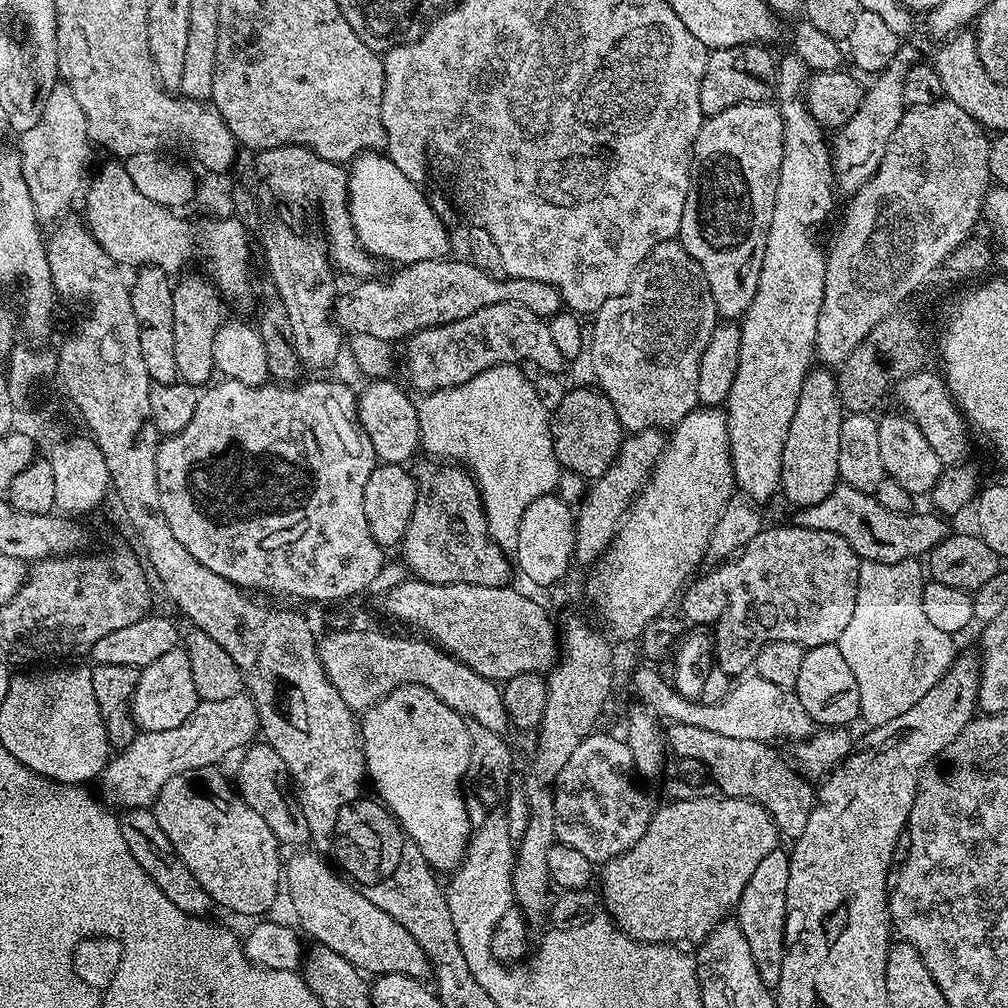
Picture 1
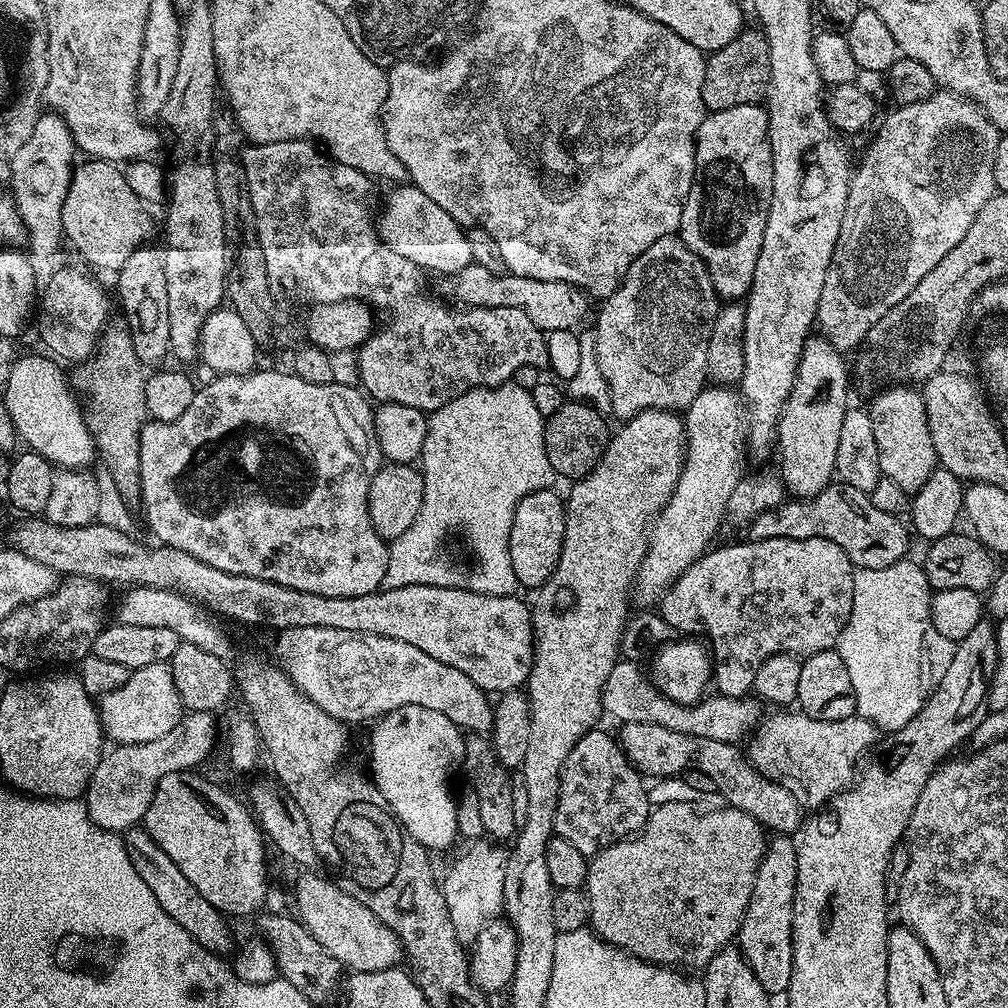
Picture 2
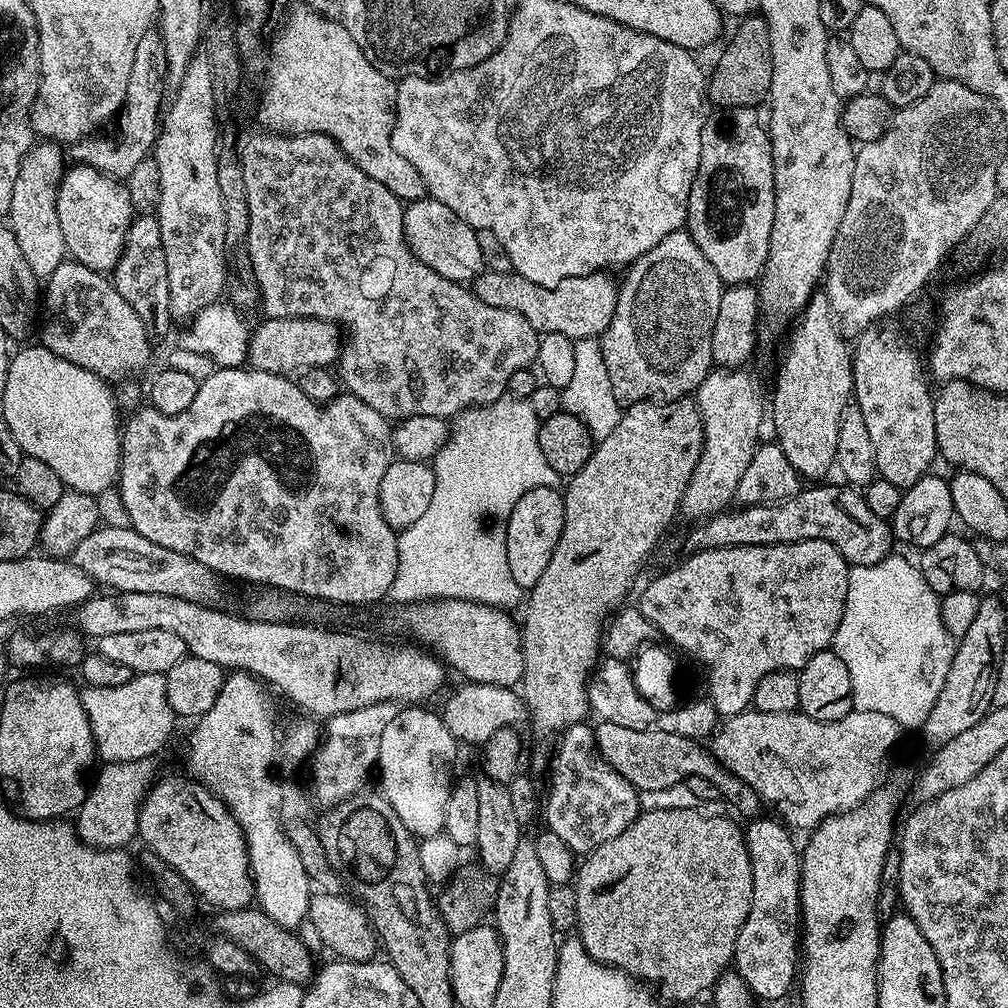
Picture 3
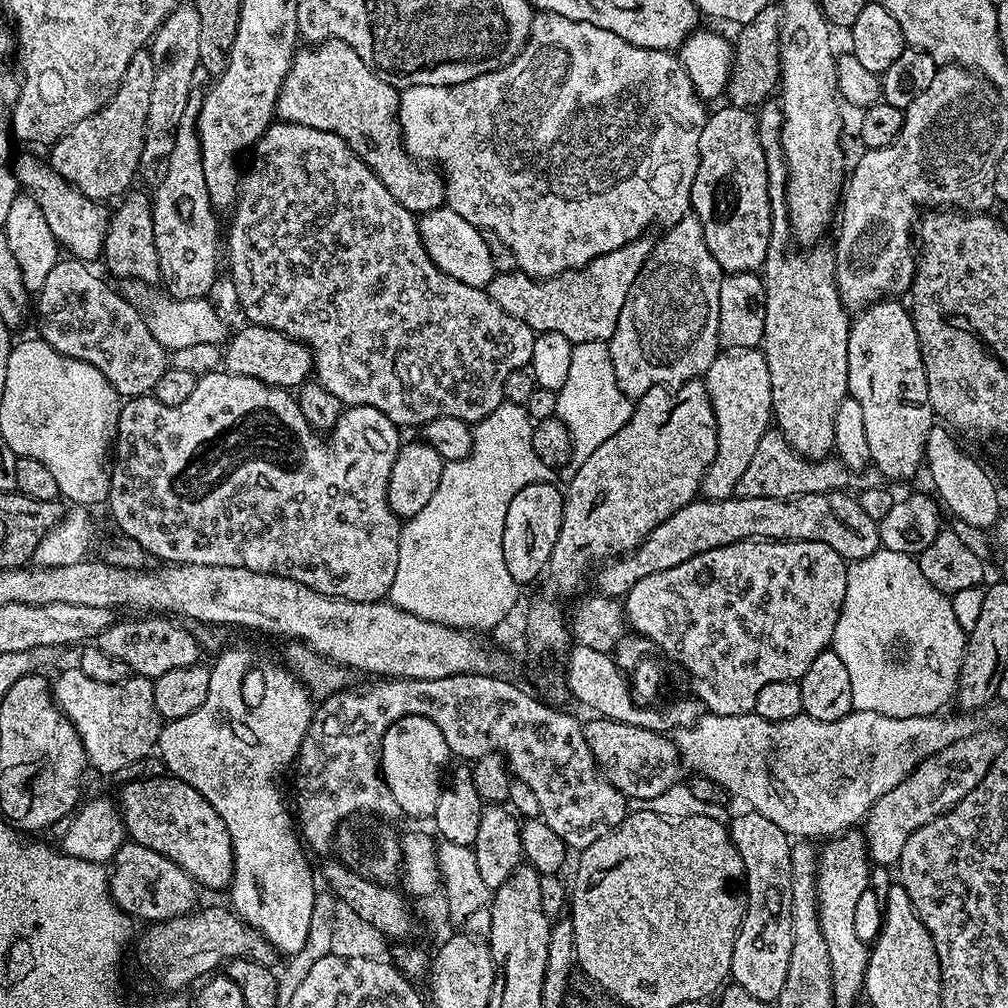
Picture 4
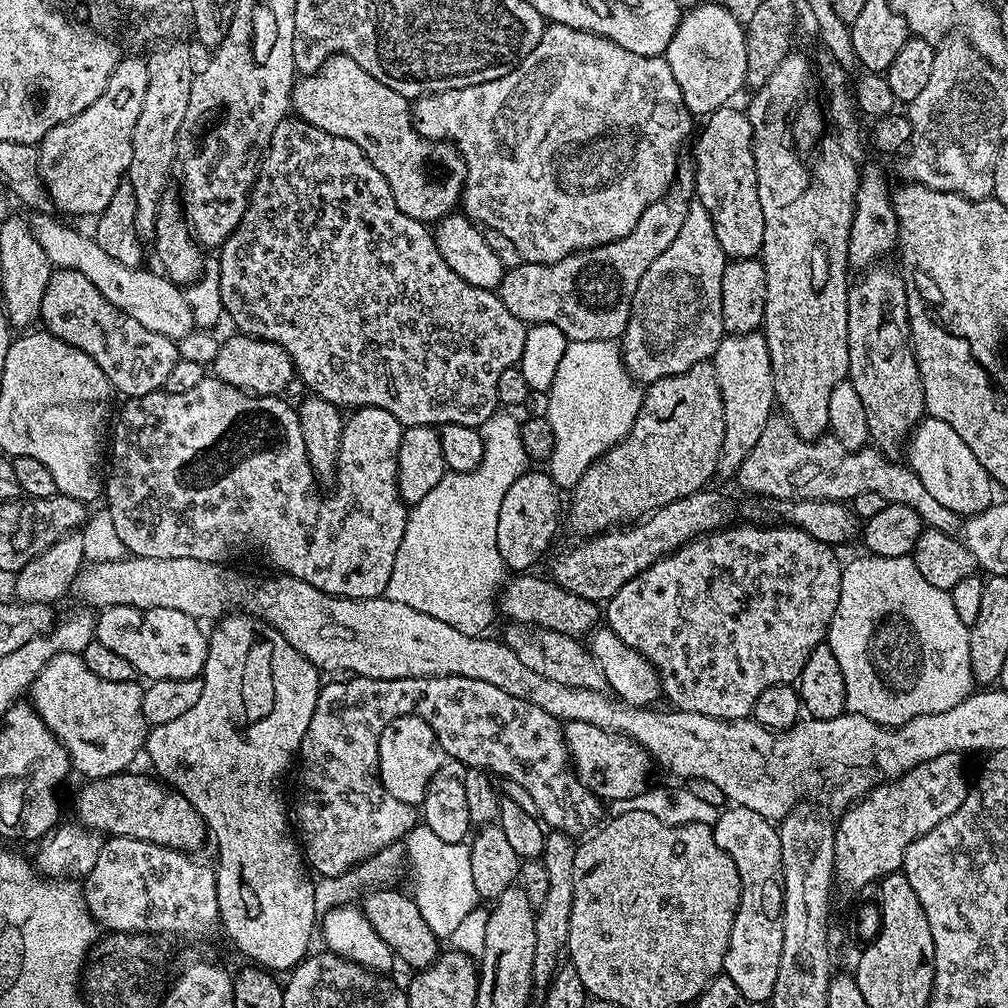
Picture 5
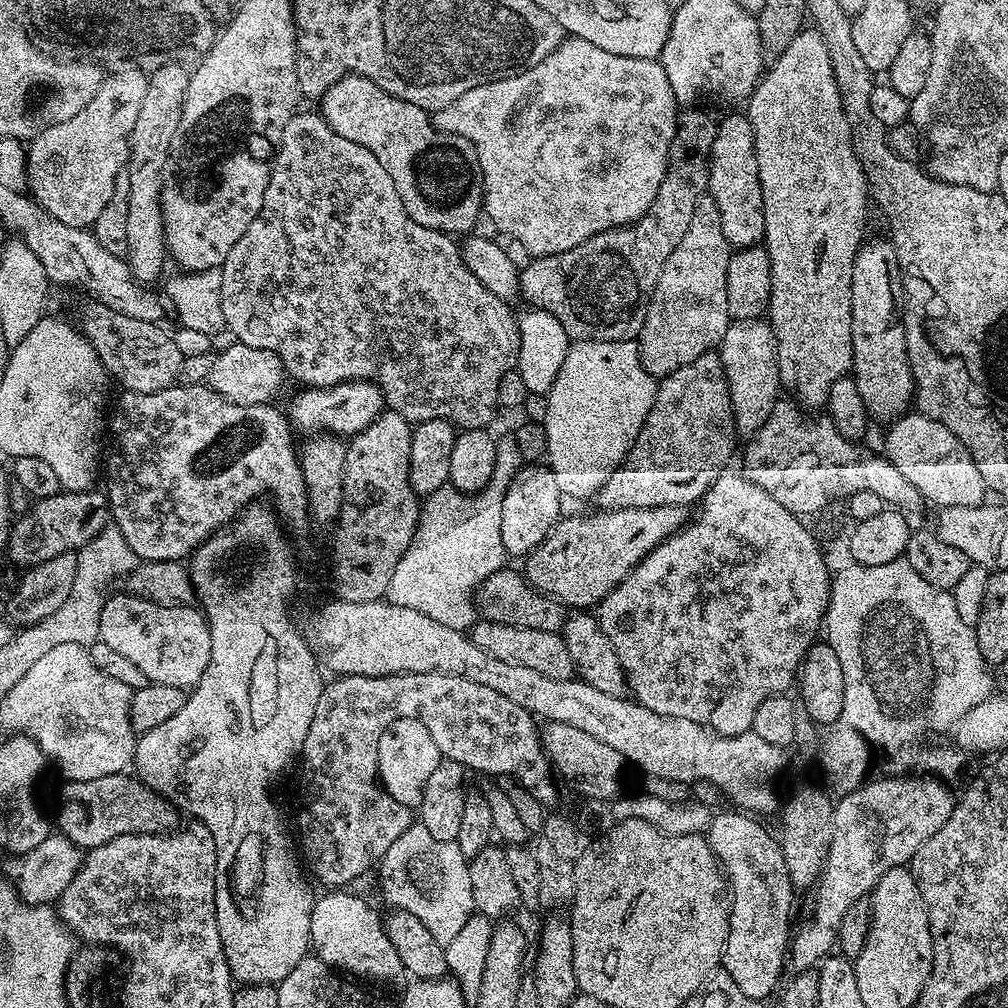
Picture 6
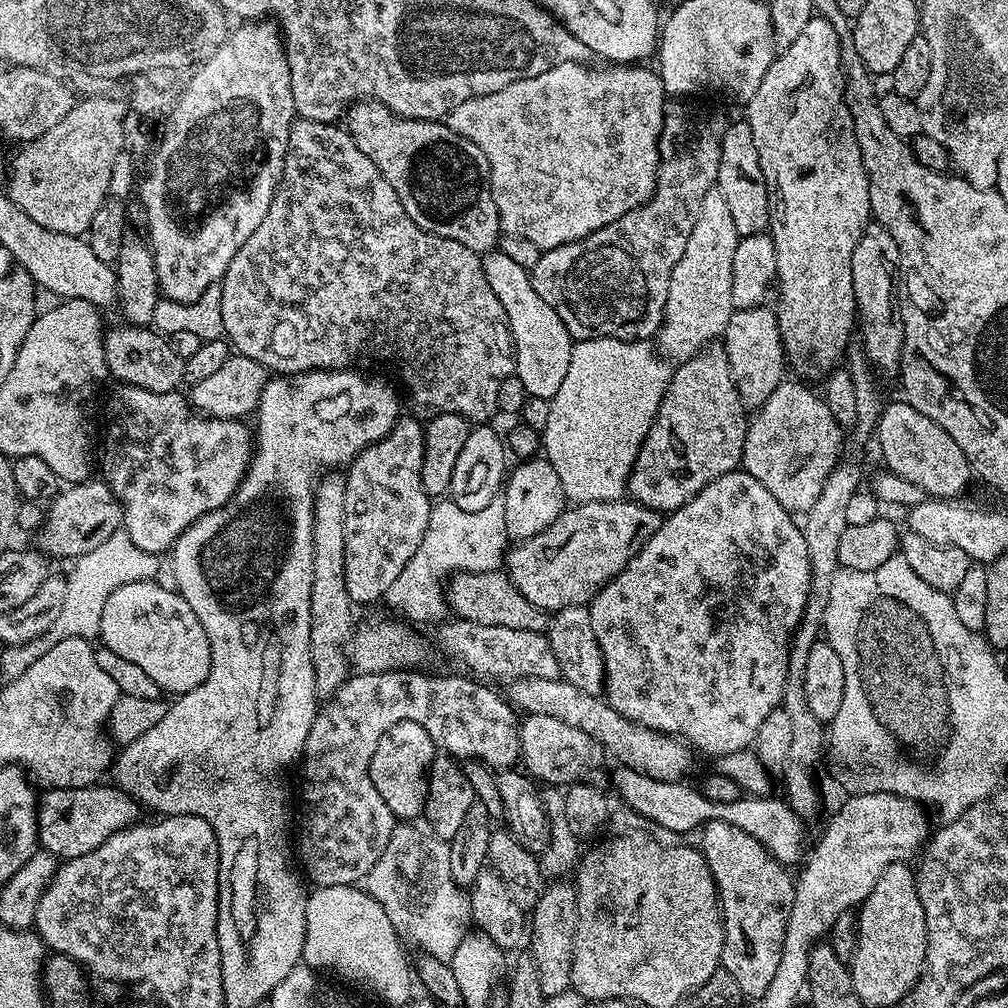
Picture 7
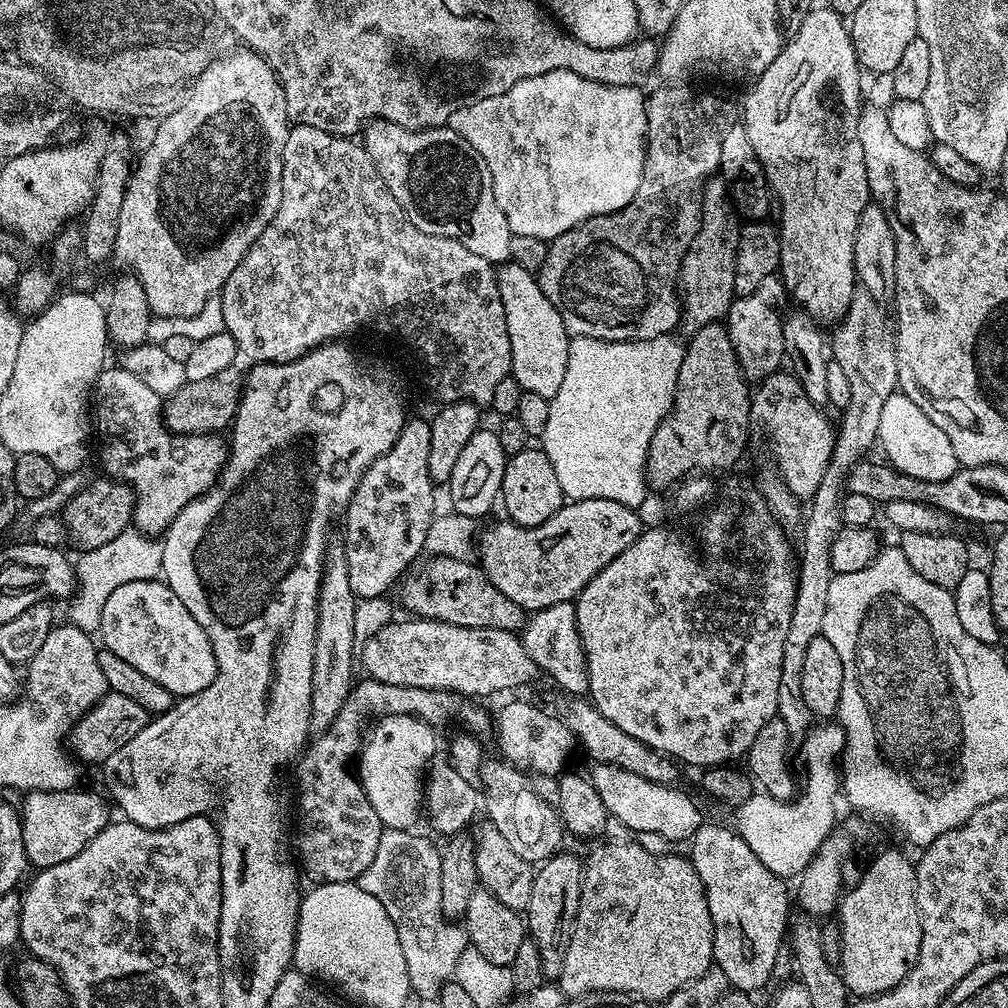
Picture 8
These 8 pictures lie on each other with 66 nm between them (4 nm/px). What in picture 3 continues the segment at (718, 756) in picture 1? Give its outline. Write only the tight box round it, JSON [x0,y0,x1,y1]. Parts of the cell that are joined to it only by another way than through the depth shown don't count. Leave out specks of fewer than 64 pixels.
[595,722,762,818]

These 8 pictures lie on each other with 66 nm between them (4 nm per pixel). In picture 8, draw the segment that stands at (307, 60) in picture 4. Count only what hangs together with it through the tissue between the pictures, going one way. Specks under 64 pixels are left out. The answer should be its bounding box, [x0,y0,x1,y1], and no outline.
[362,120,512,266]

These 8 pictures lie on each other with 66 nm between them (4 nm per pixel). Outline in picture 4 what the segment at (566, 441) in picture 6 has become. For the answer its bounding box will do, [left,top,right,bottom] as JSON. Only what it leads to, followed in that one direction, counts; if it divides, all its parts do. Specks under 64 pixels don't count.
[556,341,633,465]

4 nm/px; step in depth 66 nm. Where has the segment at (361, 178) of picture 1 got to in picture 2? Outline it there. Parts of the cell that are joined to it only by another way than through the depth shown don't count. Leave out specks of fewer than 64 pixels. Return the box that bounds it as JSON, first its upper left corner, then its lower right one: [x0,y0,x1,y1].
[380,186,472,274]

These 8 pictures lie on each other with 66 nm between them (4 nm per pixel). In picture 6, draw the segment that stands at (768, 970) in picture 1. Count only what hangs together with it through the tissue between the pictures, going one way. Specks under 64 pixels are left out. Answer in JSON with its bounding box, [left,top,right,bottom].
[706,810,794,1002]

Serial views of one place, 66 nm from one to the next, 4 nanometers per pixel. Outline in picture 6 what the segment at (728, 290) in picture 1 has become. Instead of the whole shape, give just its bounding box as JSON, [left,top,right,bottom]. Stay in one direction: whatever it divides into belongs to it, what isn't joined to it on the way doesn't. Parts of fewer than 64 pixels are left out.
[708,115,763,248]

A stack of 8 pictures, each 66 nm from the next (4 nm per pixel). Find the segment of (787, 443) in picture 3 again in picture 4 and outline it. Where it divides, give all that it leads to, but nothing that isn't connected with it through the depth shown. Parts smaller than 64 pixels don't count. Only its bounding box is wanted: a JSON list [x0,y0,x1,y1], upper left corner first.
[756,102,850,460]

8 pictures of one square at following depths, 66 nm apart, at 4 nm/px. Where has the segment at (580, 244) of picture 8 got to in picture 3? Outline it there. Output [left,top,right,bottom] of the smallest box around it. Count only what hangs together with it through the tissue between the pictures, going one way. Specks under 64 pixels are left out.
[470,271,617,340]

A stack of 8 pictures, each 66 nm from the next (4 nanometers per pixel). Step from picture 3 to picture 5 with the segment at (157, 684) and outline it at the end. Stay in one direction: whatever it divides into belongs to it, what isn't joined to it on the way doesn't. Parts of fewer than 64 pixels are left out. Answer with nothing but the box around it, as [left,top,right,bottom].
[30,652,150,780]

